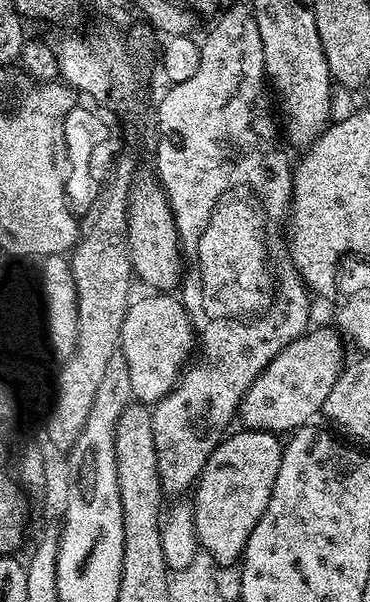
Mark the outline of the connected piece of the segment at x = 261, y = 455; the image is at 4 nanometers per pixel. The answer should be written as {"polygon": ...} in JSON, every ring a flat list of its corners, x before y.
{"polygon":[[239,429,236,435,228,434,217,449,213,449,193,488,193,510,200,548,210,554,216,564,234,564,247,548,257,521,261,521,269,505,273,481,277,481,277,469,281,469,283,449,278,434,246,429]]}

